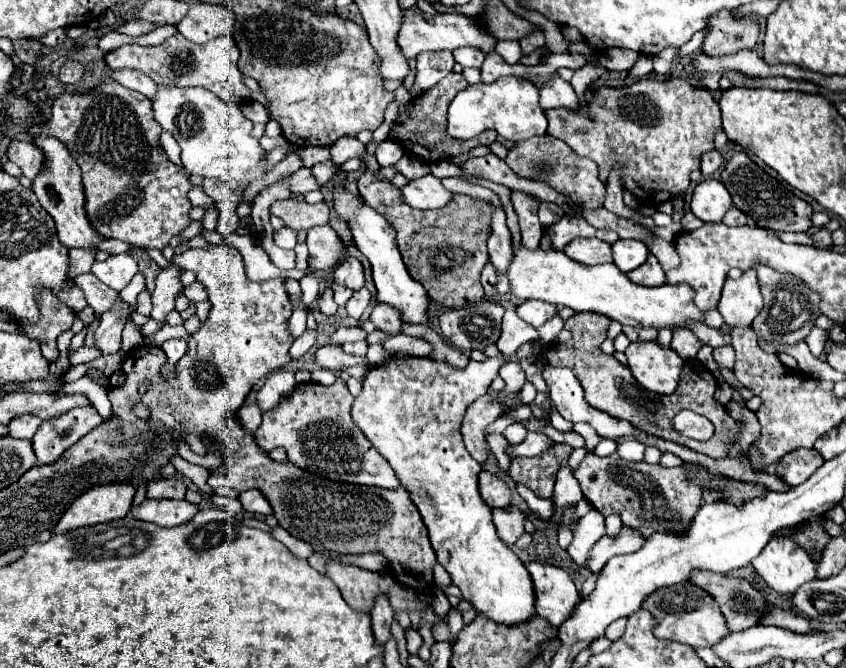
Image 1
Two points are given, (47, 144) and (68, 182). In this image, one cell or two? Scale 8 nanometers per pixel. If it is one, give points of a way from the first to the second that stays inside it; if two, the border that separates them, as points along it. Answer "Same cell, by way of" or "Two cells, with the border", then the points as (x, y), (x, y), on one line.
Same cell, by way of (58, 161)

